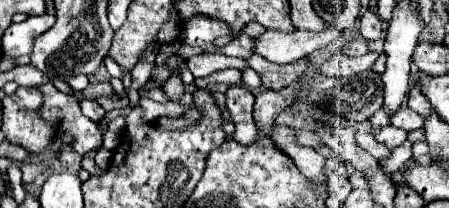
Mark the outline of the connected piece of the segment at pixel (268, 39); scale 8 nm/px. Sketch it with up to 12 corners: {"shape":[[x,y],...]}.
{"shape":[[265,31],[255,53],[293,63],[329,47],[343,31]]}

